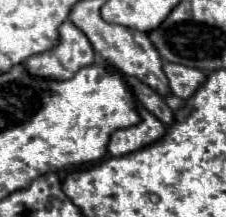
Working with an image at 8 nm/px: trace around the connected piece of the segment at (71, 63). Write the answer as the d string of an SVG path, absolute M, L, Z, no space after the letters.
M64 22L60 28L58 44L42 54L36 54L24 62L30 76L46 78L46 80L68 80L80 68L90 66L94 62L94 50L72 22Z

